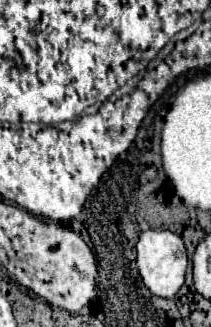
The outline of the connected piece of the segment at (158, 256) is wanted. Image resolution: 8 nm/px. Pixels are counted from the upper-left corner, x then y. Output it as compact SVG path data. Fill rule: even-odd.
M146 230L140 234L136 250L138 250L138 272L146 288L154 296L174 298L176 292L184 286L188 270L188 254L182 238L170 230Z

